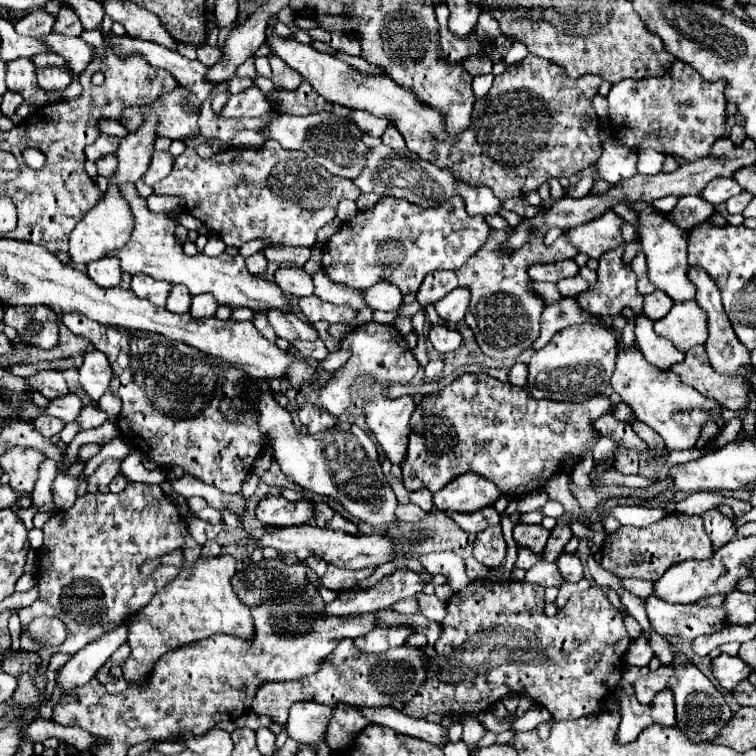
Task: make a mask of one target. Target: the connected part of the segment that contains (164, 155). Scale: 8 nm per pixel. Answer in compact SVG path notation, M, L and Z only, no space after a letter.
M155 152L153 160L151 160L151 166L143 174L143 182L149 184L149 186L153 186L159 180L163 180L165 176L169 176L169 172L173 168L173 160L175 158L169 152Z

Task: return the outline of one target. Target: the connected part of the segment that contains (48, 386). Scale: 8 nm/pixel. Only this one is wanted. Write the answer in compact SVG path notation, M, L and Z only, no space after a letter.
M41 370L35 374L37 376L37 390L47 398L47 400L55 400L61 396L69 394L69 388L65 384L65 378L61 372L47 372Z

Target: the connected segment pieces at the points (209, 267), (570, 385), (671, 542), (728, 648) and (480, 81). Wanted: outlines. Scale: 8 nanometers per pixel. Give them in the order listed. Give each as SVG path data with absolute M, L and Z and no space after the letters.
M123 184L121 186L121 194L123 198L129 202L133 216L135 216L135 226L131 233L129 242L111 252L113 256L119 256L121 260L121 270L127 274L149 274L157 280L169 280L173 284L183 284L189 288L190 294L201 294L201 292L209 292L215 296L215 300L219 304L225 304L229 308L249 308L249 310L279 310L283 314L289 314L293 310L291 302L287 296L281 294L281 290L269 282L263 280L259 276L253 276L247 272L245 260L237 254L237 256L229 256L229 254L221 254L217 258L205 256L205 254L197 254L197 256L187 256L183 252L183 244L180 243L175 236L176 224L165 214L154 213L147 207L147 200L143 200L137 190L135 184Z
M581 324L573 328L565 328L549 340L549 344L533 354L533 358L527 364L527 388L529 394L535 400L555 400L555 402L585 402L593 396L605 394L605 388L609 386L613 364L617 358L617 340L613 340L613 334L609 334L603 326L597 324Z
M681 512L667 514L663 520L647 526L619 526L613 534L607 534L601 548L601 566L619 578L659 580L667 568L683 560L703 560L711 556L711 540L701 524L701 516L687 516Z
M738 642L726 643L712 650L709 656L712 659L717 657L719 654L723 654L723 653L731 656L737 656L739 648L740 648L740 643Z
M485 74L485 76L475 76L473 78L473 92L477 98L485 96L491 88L491 82L493 82L493 74Z

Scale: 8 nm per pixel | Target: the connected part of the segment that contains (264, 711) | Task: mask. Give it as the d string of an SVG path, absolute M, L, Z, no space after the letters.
M343 638L333 656L321 664L315 676L307 676L293 682L269 682L257 690L251 710L261 716L269 716L277 724L287 722L287 714L293 702L313 700L319 704L357 704L369 708L403 706L407 704L425 682L425 654L419 648L393 648L379 654L367 654L353 646L351 638Z

